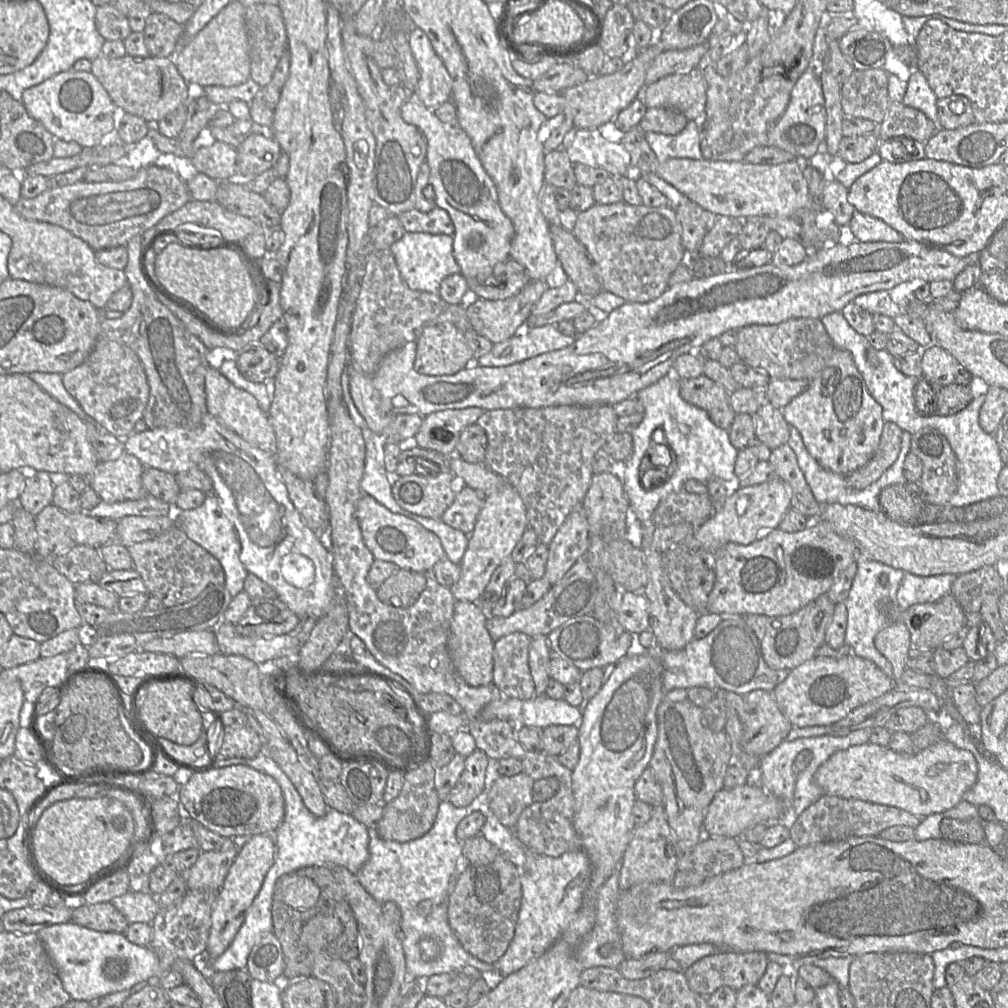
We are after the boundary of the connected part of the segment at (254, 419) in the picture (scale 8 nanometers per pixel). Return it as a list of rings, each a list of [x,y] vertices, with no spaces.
[[[208,365],[205,373],[206,407],[223,426],[238,434],[249,444],[276,455],[276,436],[267,412],[259,406],[256,398],[247,391],[234,386],[219,369]]]

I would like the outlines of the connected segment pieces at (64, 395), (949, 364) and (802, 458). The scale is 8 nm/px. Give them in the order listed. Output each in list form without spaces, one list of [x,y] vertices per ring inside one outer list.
[[[32,372],[27,374],[27,376],[37,383],[50,396],[76,413],[81,420],[87,424],[95,424],[96,426],[102,428],[102,426],[100,426],[83,410],[78,401],[66,390],[61,374]]]
[[[938,345],[921,350],[923,378],[941,386],[955,383],[960,364],[956,358]]]
[[[790,425],[789,430],[790,437],[787,444],[795,452],[798,465],[804,474],[806,482],[808,483],[815,499],[820,504],[854,504],[872,511],[880,511],[881,506],[879,503],[879,496],[881,491],[884,488],[894,484],[903,484],[908,490],[911,490],[912,492],[915,492],[916,494],[920,495],[919,481],[916,483],[908,482],[908,480],[904,476],[904,461],[911,450],[912,434],[910,434],[909,432],[903,432],[900,454],[897,460],[893,463],[893,465],[890,466],[876,482],[872,483],[871,485],[862,490],[856,490],[848,484],[848,482],[846,481],[846,476],[834,473],[826,469],[825,467],[820,465],[814,457],[810,455],[806,446],[803,443],[801,434],[799,433],[796,427]]]

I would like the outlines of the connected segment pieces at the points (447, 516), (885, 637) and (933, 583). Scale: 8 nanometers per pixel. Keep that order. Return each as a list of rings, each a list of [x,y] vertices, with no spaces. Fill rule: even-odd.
[[[463,486],[455,494],[453,504],[444,512],[440,520],[448,526],[470,535],[483,508],[484,496]]]
[[[902,621],[891,623],[878,632],[874,644],[891,663],[893,667],[892,679],[896,687],[900,687],[900,677],[907,669],[906,661],[913,648],[908,628]]]
[[[905,573],[897,591],[897,600],[901,610],[907,610],[915,604],[932,603],[951,592],[958,575],[940,574],[919,576]]]

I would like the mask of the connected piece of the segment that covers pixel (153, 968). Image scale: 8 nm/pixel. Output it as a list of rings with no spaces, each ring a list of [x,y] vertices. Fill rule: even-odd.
[[[68,922],[48,926],[37,934],[72,1000],[98,1000],[108,994],[130,989],[149,978],[160,980],[164,975],[155,952],[150,947],[131,943],[122,933],[95,931]]]

